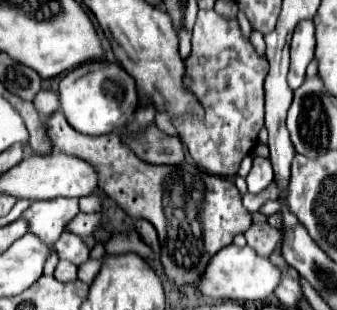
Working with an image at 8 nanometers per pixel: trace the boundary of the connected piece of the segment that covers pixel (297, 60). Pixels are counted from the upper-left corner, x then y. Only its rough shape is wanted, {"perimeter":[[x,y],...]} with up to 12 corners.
{"perimeter":[[299,23],[291,41],[289,87],[297,89],[315,55],[315,25]]}

